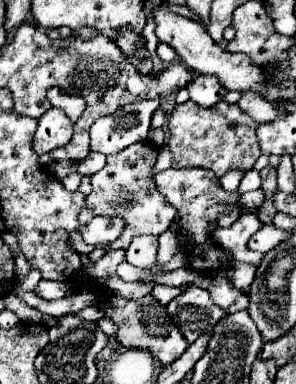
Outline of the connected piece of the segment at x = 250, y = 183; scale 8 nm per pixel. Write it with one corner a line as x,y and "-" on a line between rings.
248,170
246,176
240,182
240,192
248,192
248,190
258,190
260,188
260,174
256,170

